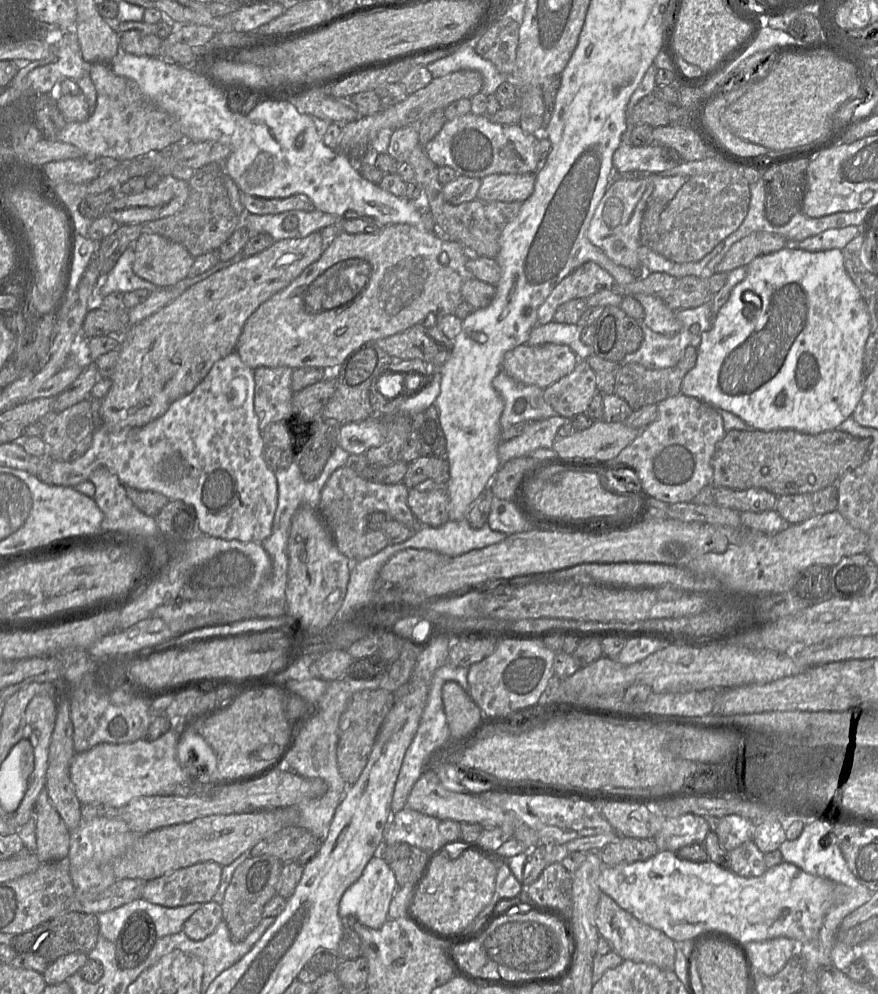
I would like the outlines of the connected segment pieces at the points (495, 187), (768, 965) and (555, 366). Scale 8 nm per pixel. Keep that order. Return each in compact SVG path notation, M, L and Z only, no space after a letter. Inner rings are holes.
M536 173L492 174L481 179L477 199L483 203L524 202L535 187Z
M787 937L751 941L745 944L755 971L766 976L780 972L794 955L795 940Z
M523 344L506 352L502 371L519 383L545 389L570 374L581 360L567 345Z

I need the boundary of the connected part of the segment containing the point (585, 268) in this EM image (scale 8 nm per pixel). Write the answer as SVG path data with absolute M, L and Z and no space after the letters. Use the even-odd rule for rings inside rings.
M589 261L566 276L538 309L538 324L554 320L557 308L576 298L587 298L601 290L613 289L613 276L597 263Z

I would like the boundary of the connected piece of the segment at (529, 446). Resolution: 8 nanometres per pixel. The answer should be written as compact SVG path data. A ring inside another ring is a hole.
M558 414L529 423L521 435L499 444L498 455L501 465L513 458L526 456L539 448L552 449L558 429L570 422L570 418Z

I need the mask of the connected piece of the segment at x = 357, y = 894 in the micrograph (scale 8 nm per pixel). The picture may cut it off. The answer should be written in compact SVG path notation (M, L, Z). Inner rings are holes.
M377 854L369 860L361 876L343 893L339 902L339 916L341 919L354 917L365 926L378 929L389 919L389 905L397 887L393 871L384 858Z

